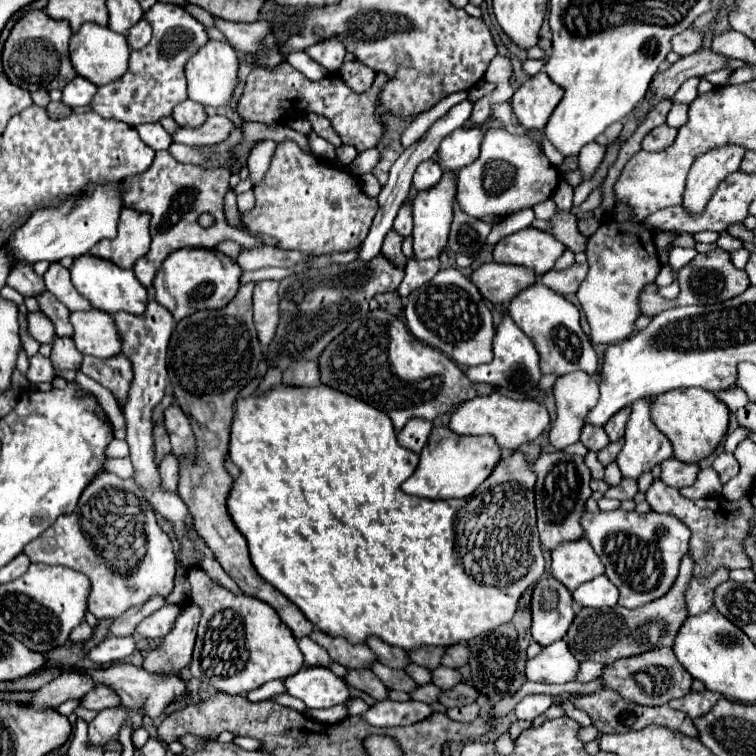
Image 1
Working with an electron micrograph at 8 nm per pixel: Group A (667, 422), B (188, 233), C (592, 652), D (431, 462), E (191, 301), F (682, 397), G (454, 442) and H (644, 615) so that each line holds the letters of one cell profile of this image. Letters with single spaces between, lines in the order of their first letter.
A F
B
C H
D G
E

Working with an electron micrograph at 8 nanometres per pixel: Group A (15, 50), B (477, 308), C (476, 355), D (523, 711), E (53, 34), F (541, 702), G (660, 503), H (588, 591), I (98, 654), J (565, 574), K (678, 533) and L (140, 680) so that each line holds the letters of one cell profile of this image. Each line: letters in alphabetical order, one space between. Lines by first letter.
A E
B C
D F
G
H
I
J
K
L

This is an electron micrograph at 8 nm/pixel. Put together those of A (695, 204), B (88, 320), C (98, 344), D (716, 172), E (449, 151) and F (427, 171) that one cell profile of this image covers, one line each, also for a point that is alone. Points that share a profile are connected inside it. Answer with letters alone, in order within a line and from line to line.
A D
B C
E
F

